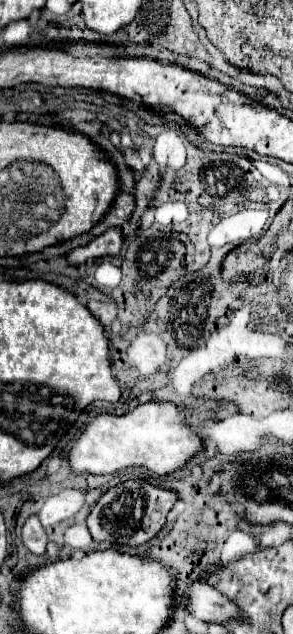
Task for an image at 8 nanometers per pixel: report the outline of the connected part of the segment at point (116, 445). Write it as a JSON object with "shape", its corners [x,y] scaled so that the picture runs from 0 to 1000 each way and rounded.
{"shape":[[[502,634],[433,653],[317,653],[283,685],[229,713],[242,741],[270,751],[352,751],[440,735],[502,735],[543,751],[618,738],[672,710],[686,694],[645,678],[631,653],[577,634]]]}

